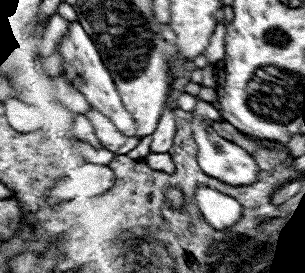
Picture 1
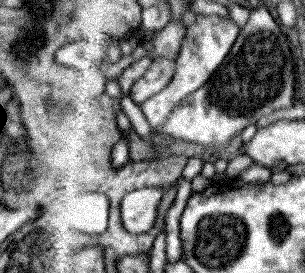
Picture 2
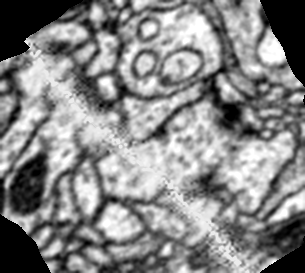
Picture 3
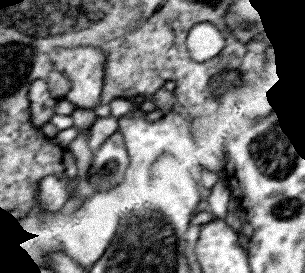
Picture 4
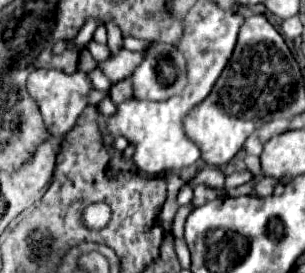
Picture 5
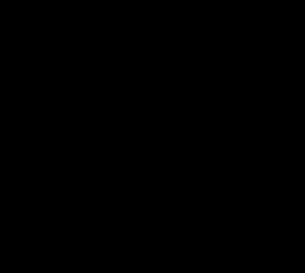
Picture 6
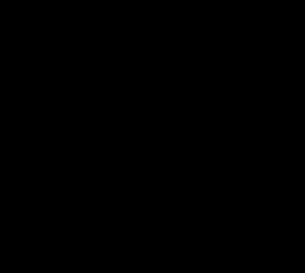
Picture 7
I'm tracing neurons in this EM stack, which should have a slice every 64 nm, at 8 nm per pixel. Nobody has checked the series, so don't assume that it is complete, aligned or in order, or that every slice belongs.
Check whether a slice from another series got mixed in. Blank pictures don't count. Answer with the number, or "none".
3

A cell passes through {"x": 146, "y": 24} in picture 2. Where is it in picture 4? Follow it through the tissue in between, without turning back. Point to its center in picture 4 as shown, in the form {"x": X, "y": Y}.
{"x": 54, "y": 194}

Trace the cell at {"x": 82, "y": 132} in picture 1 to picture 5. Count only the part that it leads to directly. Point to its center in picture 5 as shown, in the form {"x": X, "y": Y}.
{"x": 118, "y": 93}

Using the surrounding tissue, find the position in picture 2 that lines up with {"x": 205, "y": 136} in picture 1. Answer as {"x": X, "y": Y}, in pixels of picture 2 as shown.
{"x": 157, "y": 191}

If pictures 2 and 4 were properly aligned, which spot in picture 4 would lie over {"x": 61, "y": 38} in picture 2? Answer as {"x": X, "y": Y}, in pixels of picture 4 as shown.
{"x": 21, "y": 99}

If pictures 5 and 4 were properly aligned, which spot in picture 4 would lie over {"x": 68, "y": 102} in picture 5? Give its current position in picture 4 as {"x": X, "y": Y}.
{"x": 89, "y": 72}

